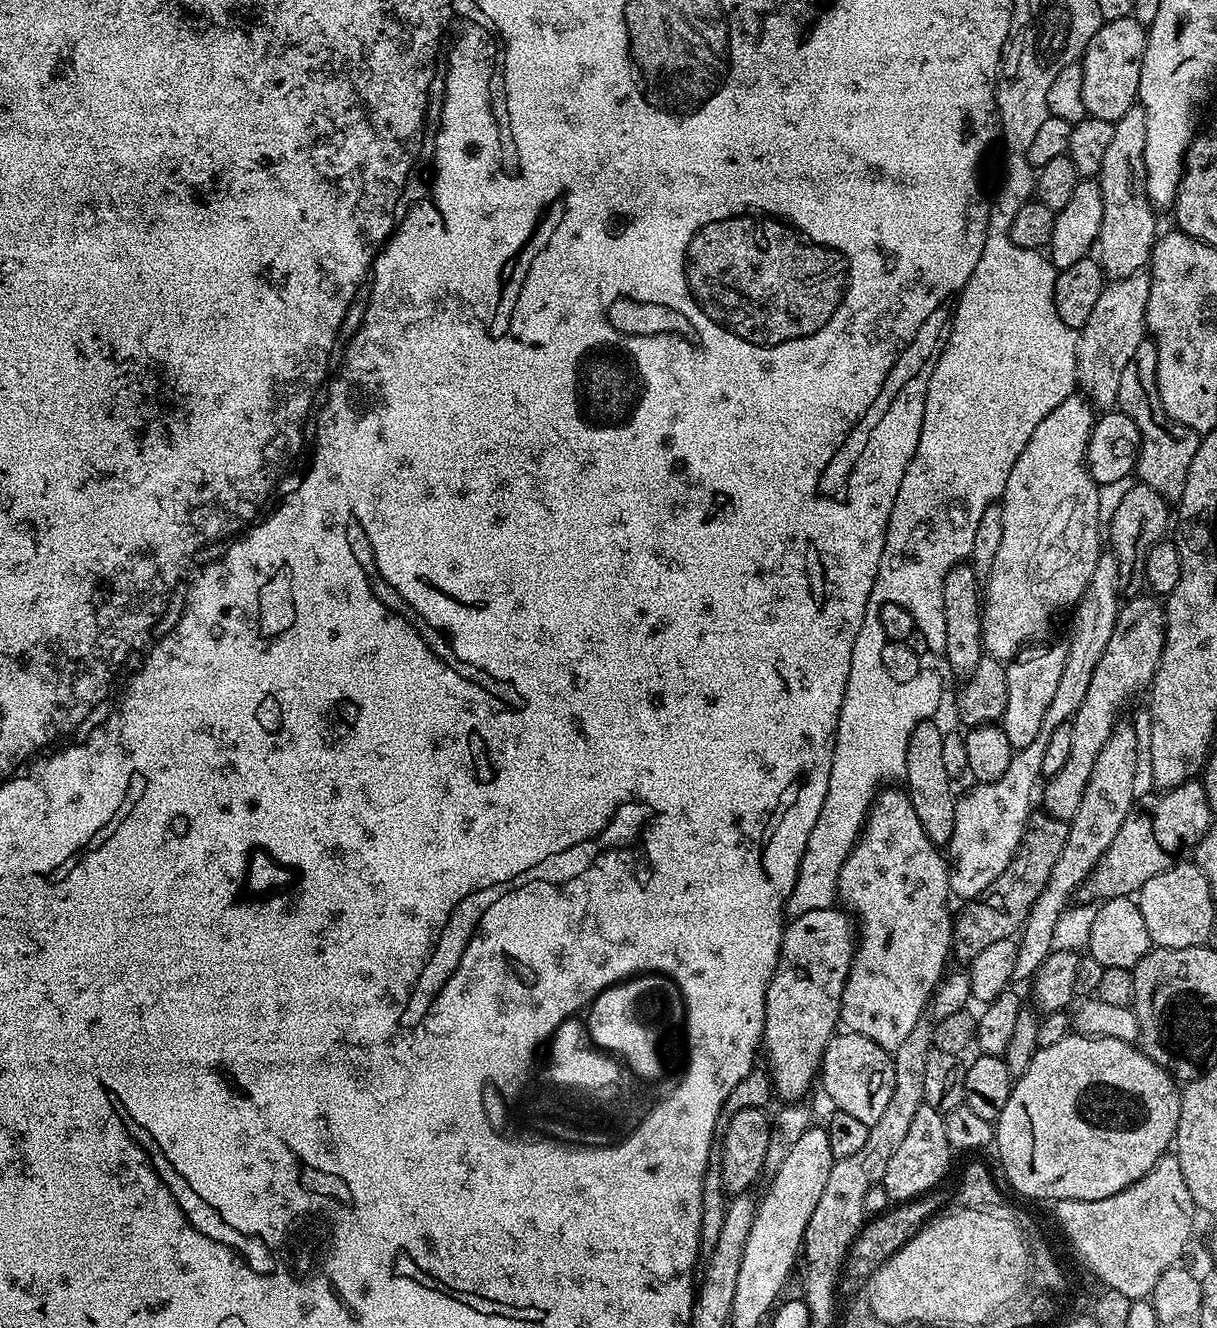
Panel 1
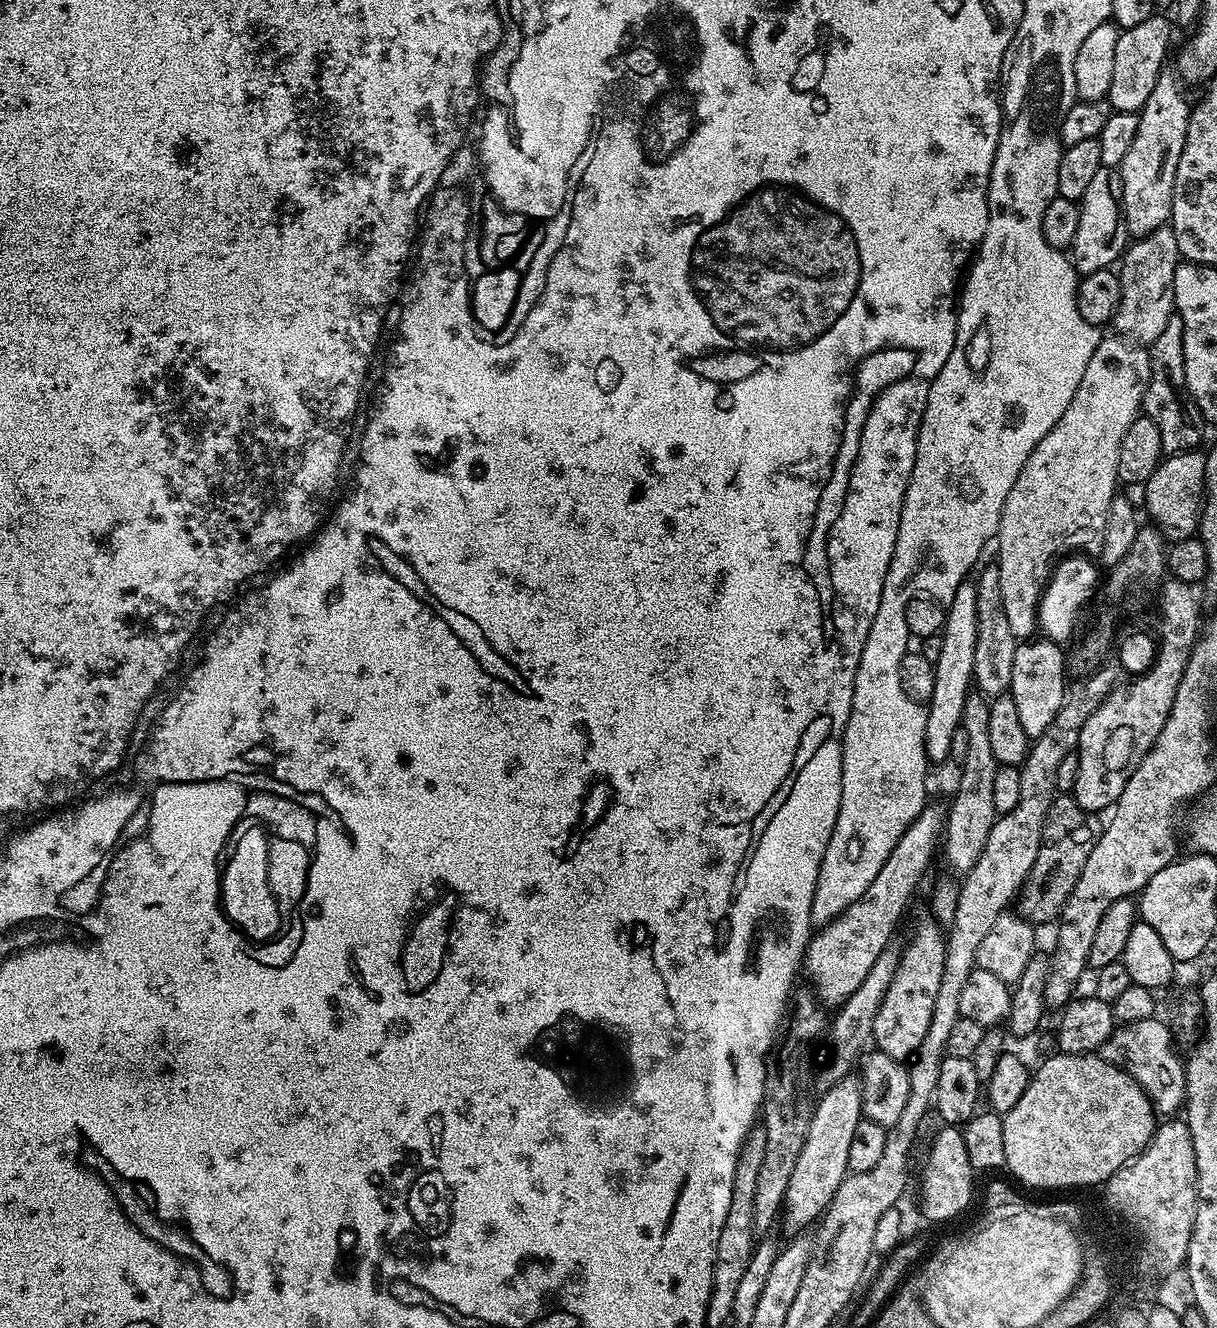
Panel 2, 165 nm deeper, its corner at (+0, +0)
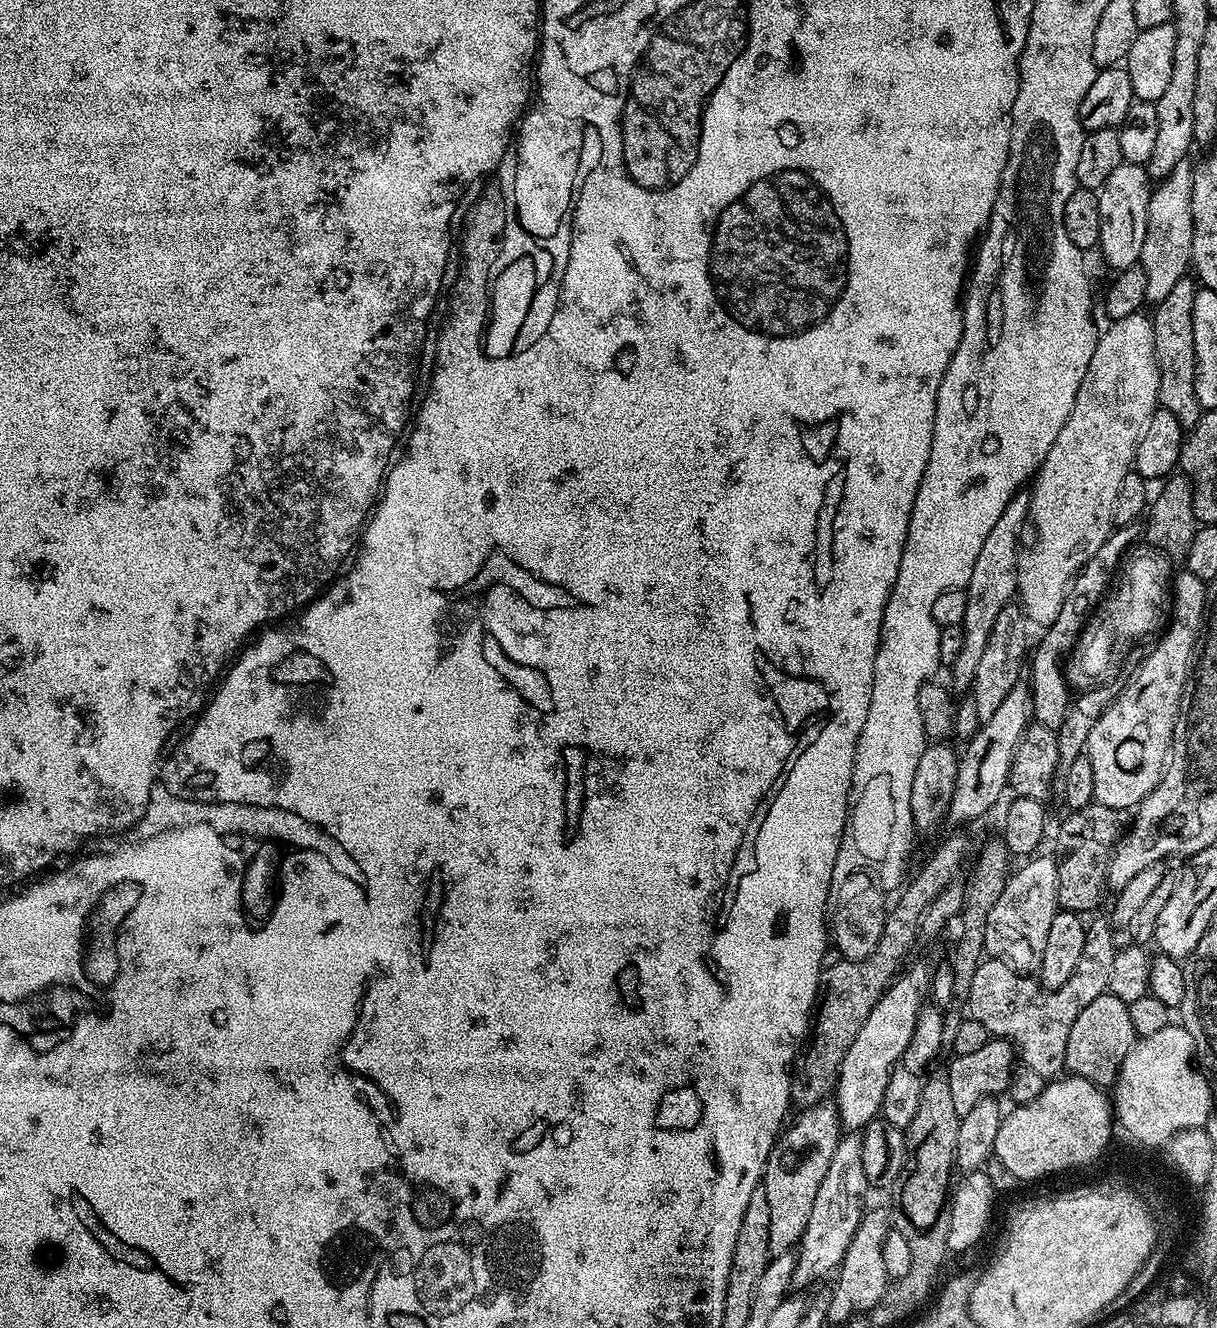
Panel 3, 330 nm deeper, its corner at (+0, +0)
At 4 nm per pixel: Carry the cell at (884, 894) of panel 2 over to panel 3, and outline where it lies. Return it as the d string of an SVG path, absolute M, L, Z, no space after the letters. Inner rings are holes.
M1021 678L1014 682L1014 690L1006 694L1002 706L988 720L981 723L980 728L963 745L959 753L958 778L954 782L954 796L948 803L947 823L964 824L967 820L976 820L984 816L1000 800L1000 795L1008 788L1010 762L1014 758L1014 750L1018 746L1021 734L1029 724L1033 723L1032 714L1032 682Z

